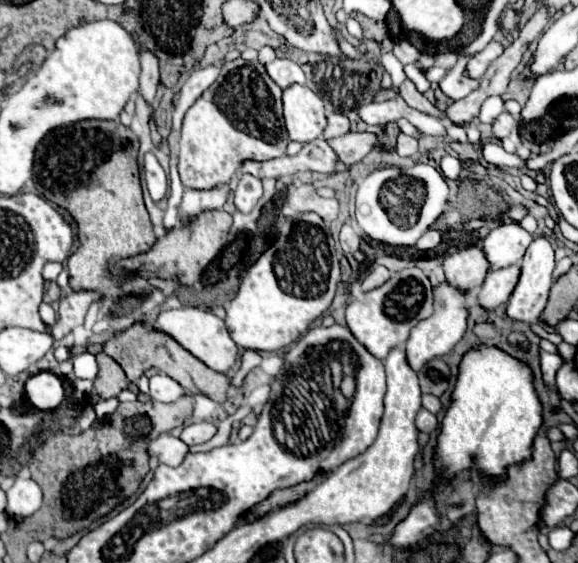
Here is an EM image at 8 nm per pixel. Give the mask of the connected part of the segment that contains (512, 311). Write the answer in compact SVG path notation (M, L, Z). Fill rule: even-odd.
M537 237L533 239L533 243L527 247L523 259L521 259L521 273L519 273L519 283L515 285L515 291L511 291L505 309L507 309L507 317L513 321L521 321L521 323L537 323L541 311L547 305L549 299L549 289L553 283L553 267L555 267L555 255L553 255L553 245L545 239L545 237Z

